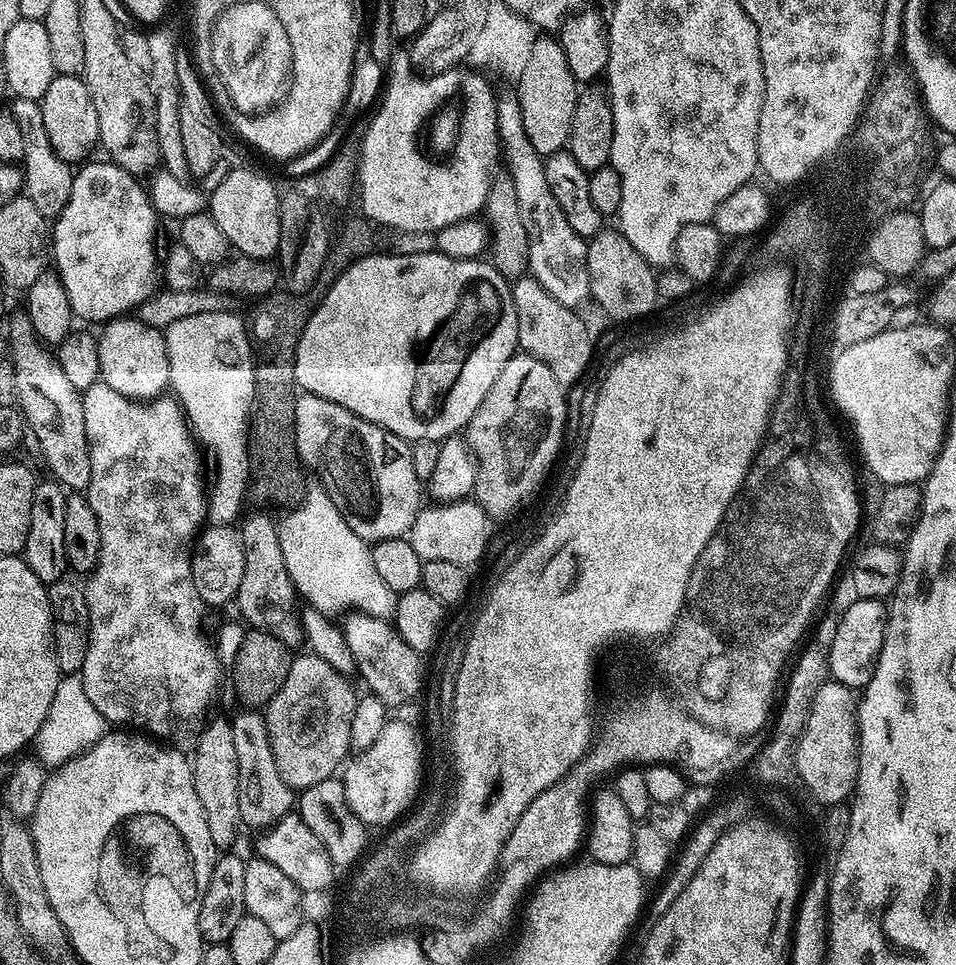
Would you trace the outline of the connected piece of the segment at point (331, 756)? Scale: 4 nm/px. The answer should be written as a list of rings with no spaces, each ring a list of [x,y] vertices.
[[[311,654],[298,655],[291,657],[286,680],[263,713],[278,774],[293,790],[333,779],[341,771],[352,748],[350,722],[354,722],[358,699],[358,692],[352,689],[353,681],[334,670],[330,662]]]

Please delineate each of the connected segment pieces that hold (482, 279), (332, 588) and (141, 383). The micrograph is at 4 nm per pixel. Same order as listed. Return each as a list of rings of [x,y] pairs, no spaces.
[[[435,250],[404,255],[376,255],[369,254],[353,261],[341,272],[334,284],[329,286],[328,293],[308,317],[306,330],[302,330],[302,338],[298,342],[294,362],[297,389],[301,393],[309,392],[318,398],[338,402],[338,406],[346,406],[346,410],[358,414],[358,418],[366,418],[366,422],[374,422],[380,428],[393,432],[395,436],[400,436],[409,442],[413,440],[442,441],[448,436],[463,433],[467,429],[470,418],[474,418],[474,410],[482,406],[482,398],[490,394],[490,386],[494,386],[498,374],[502,374],[502,366],[506,366],[506,362],[510,362],[510,358],[518,350],[518,314],[514,310],[509,277],[503,276],[491,262],[485,262],[483,259],[459,260],[443,256]]]
[[[323,486],[309,487],[304,495],[304,501],[295,508],[285,511],[284,517],[279,517],[276,533],[278,534],[278,546],[282,546],[282,558],[286,562],[286,570],[292,579],[292,585],[301,597],[308,599],[307,603],[319,612],[333,614],[343,608],[356,608],[357,613],[365,612],[374,618],[388,620],[396,615],[396,602],[398,594],[382,582],[378,569],[374,567],[374,558],[369,541],[358,538],[354,530],[342,518],[338,506],[330,498],[330,494]]]
[[[113,318],[103,325],[104,333],[98,336],[98,366],[100,380],[110,390],[118,390],[118,394],[132,399],[149,400],[163,395],[169,387],[170,362],[166,354],[166,342],[161,329],[152,328],[137,318]]]

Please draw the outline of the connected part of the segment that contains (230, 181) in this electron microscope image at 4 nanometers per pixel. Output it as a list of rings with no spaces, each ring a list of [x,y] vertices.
[[[229,167],[229,172],[217,182],[212,196],[210,192],[210,214],[239,255],[248,257],[249,261],[271,260],[279,250],[281,193],[262,173],[252,168],[234,167]]]

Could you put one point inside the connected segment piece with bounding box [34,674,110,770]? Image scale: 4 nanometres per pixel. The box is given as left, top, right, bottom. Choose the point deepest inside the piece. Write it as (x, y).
(73, 725)

